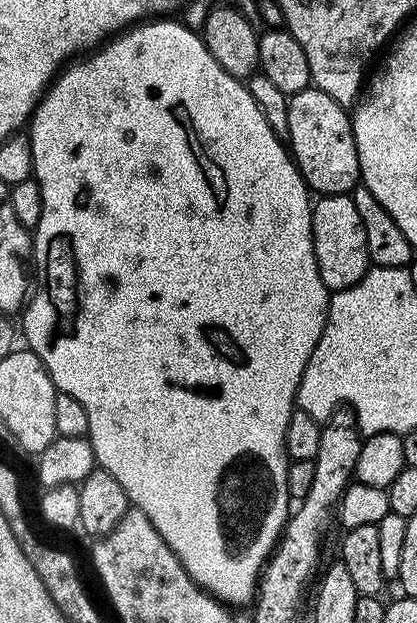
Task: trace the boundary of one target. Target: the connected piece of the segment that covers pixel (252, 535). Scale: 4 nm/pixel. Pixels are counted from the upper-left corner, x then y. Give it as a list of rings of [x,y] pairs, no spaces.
[[[148,19],[119,35],[113,36],[107,43],[91,50],[87,55],[73,60],[71,64],[56,74],[51,85],[44,91],[43,97],[36,105],[30,118],[30,136],[32,138],[32,154],[34,155],[33,174],[42,191],[42,219],[38,219],[38,227],[34,230],[34,281],[44,285],[40,290],[29,296],[23,310],[24,337],[27,348],[31,349],[42,359],[44,370],[50,375],[57,390],[66,395],[74,395],[82,407],[86,407],[86,415],[90,419],[88,440],[94,447],[97,466],[105,469],[118,483],[122,483],[122,491],[126,491],[129,502],[135,508],[146,511],[146,519],[154,523],[158,535],[166,539],[166,543],[174,551],[174,555],[186,567],[194,583],[198,583],[206,592],[211,593],[218,601],[224,602],[229,607],[236,605],[253,604],[256,595],[256,586],[260,574],[264,572],[264,564],[272,556],[276,544],[280,542],[280,534],[284,531],[284,524],[290,516],[290,498],[288,495],[288,452],[284,449],[286,431],[290,423],[290,415],[297,408],[296,392],[302,383],[302,371],[306,371],[306,363],[318,343],[324,330],[326,315],[328,314],[328,299],[330,290],[322,283],[322,275],[318,275],[318,259],[314,255],[312,242],[312,207],[310,190],[300,174],[300,168],[293,161],[291,152],[286,148],[285,142],[270,131],[270,123],[266,123],[266,115],[254,103],[247,84],[241,78],[230,75],[210,55],[203,36],[197,30],[184,25],[180,19]]]

